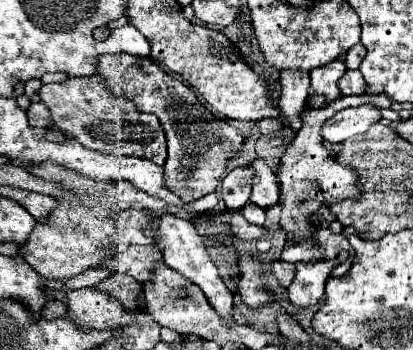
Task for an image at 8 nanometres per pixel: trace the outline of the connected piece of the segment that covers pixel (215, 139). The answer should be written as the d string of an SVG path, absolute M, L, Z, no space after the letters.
M130 54L100 56L96 62L96 76L104 76L102 80L106 86L114 94L132 100L140 112L150 112L160 118L168 138L164 176L166 186L174 194L178 194L182 200L194 200L216 190L226 170L226 160L232 158L244 142L244 136L236 128L206 112L206 108L186 84L176 82L168 72L164 74L164 70L150 62L150 58L138 58Z

